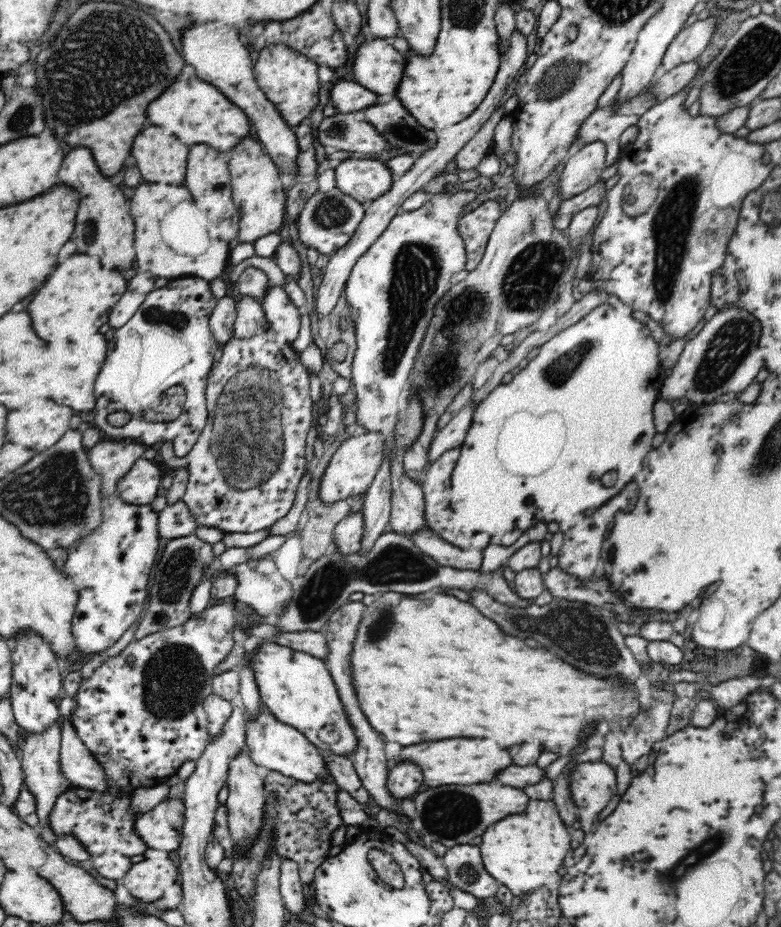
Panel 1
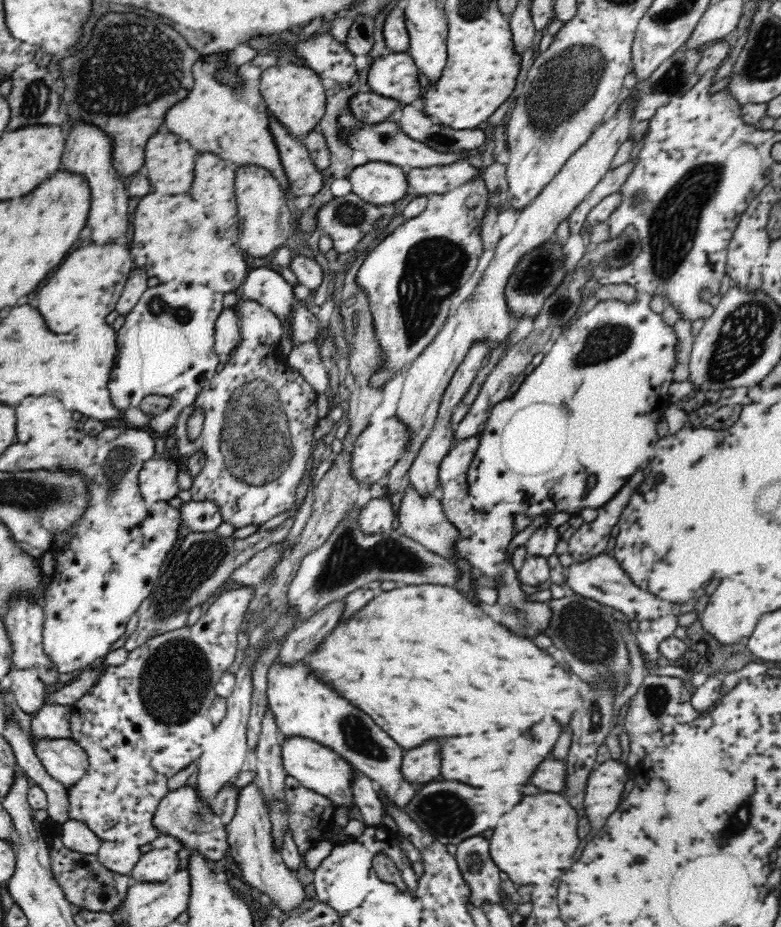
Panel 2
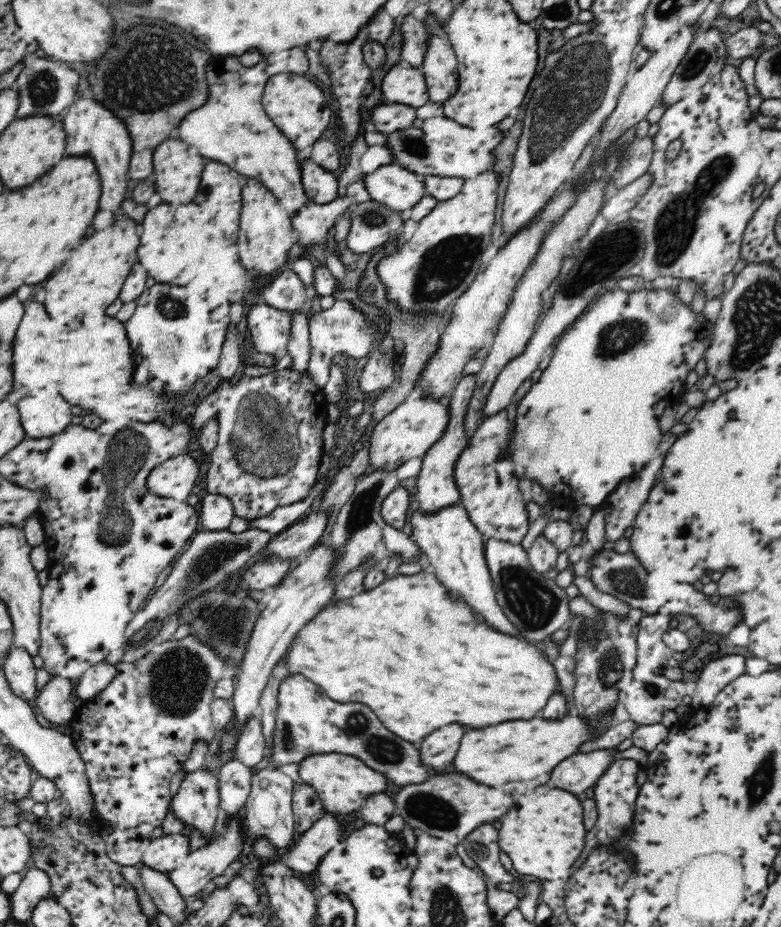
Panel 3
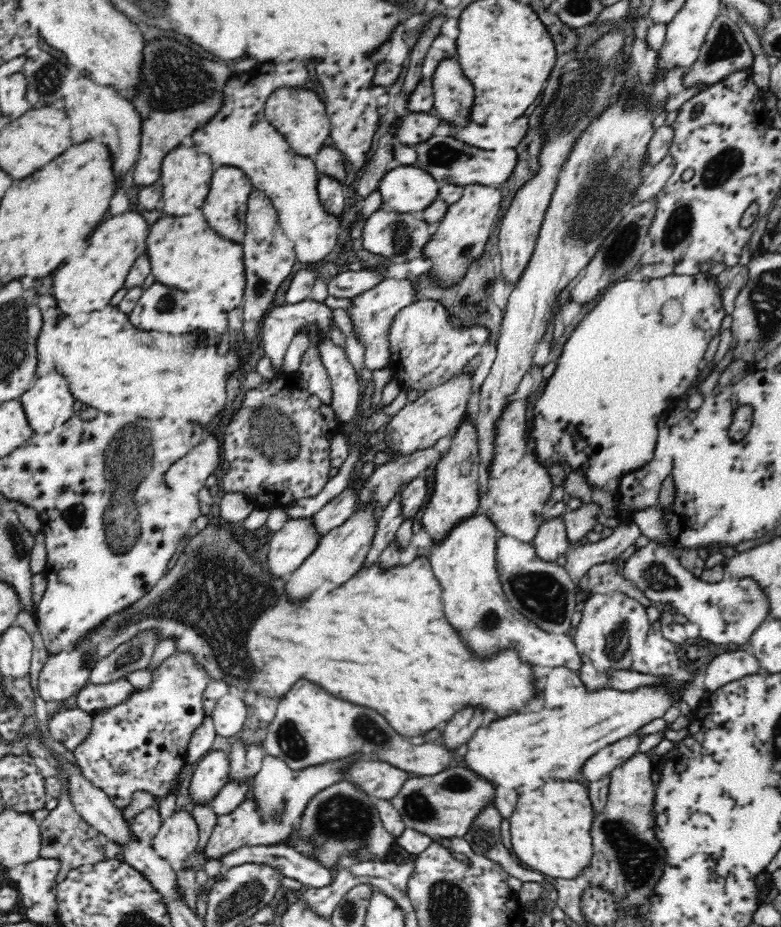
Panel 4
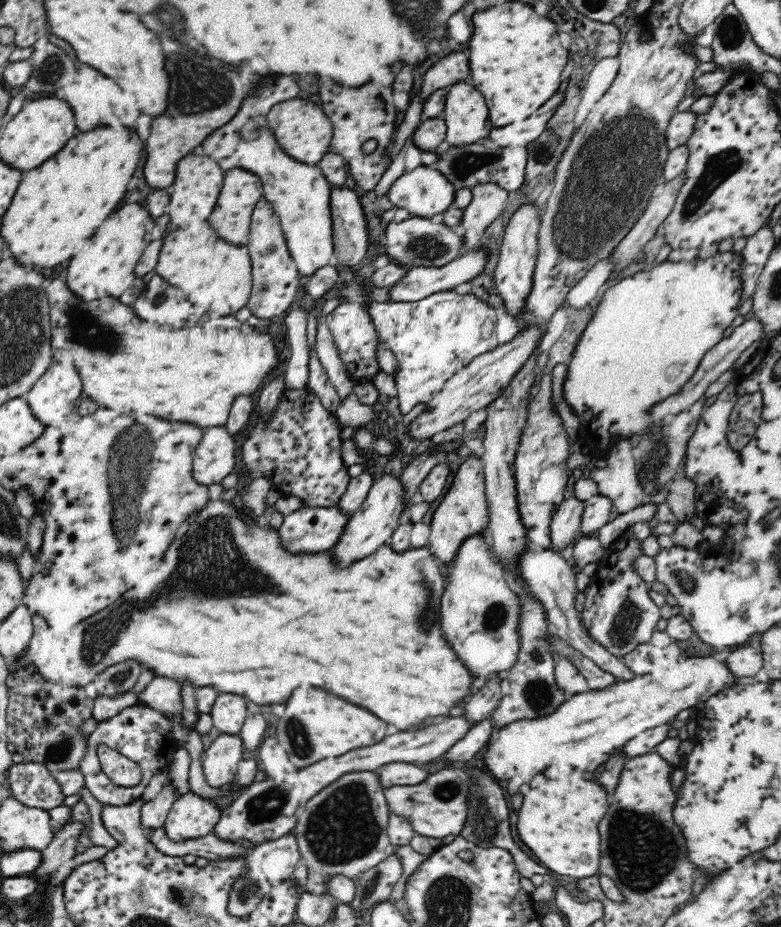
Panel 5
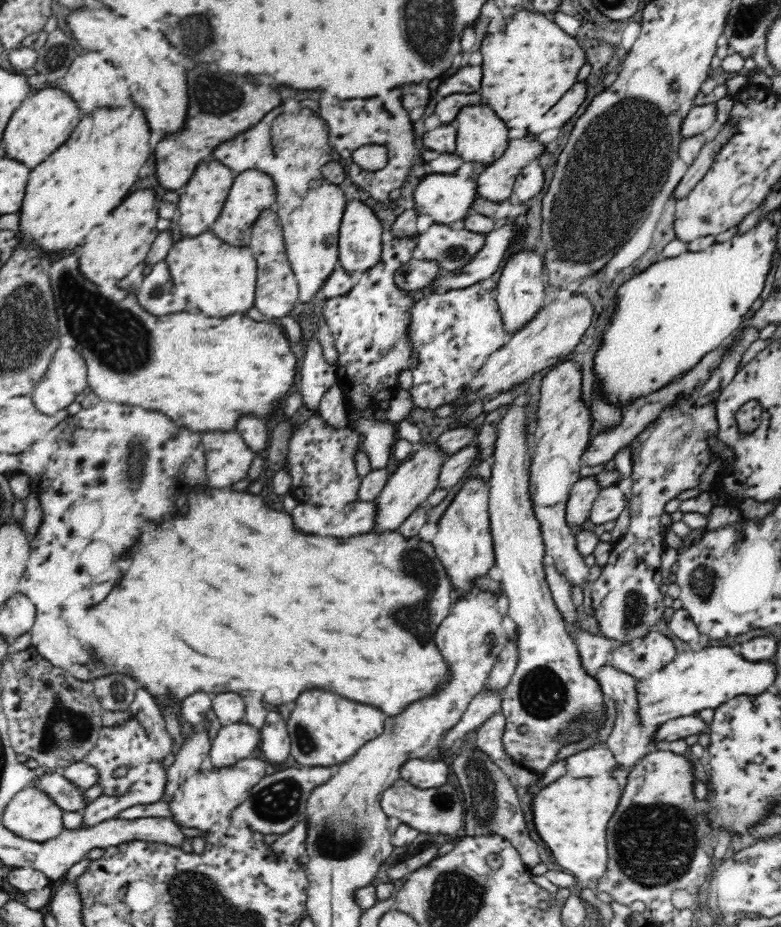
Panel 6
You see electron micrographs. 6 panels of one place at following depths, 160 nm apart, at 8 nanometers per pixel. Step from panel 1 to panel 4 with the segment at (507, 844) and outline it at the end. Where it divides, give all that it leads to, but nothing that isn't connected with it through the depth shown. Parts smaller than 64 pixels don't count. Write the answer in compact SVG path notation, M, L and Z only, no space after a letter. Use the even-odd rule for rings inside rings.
M552 780L528 796L520 796L510 816L512 850L528 868L550 878L571 879L578 876L592 858L592 806L586 786L578 782Z

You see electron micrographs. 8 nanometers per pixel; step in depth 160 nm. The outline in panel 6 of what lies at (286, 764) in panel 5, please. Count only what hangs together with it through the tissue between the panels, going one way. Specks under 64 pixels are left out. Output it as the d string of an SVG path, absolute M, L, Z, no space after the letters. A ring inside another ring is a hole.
M278 711L268 712L266 723L260 734L258 748L259 752L264 754L263 760L280 769L290 756L291 746L286 721Z

